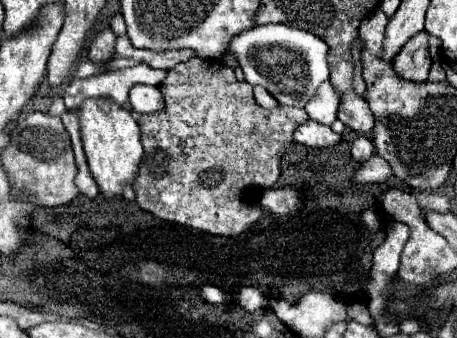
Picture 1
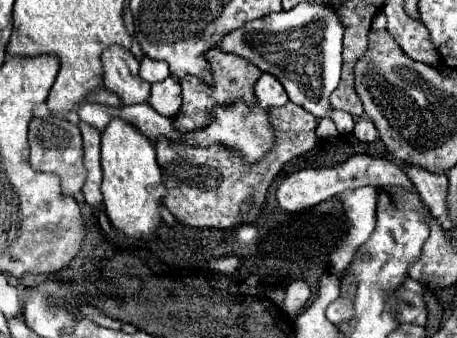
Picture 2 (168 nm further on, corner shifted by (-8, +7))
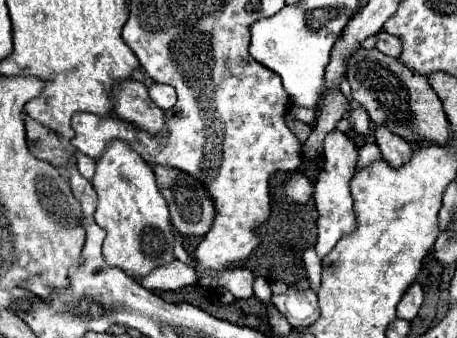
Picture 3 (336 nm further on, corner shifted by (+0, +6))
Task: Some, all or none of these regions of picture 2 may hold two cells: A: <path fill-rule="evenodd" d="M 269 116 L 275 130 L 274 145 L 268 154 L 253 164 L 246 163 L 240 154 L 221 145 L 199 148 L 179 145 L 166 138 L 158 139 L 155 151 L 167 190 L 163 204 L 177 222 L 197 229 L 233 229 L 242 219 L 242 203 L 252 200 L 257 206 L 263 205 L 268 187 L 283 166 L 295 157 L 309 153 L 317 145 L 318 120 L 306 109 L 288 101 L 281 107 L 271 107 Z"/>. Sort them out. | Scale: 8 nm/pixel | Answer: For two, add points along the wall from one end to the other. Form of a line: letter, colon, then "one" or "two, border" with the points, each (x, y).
A: one

